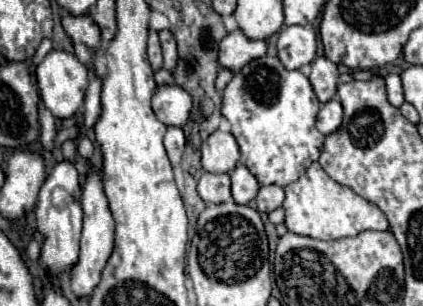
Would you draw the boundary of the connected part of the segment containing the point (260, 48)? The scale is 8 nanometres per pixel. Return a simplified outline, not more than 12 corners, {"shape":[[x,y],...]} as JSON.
{"shape":[[237,28],[219,44],[219,66],[239,70],[267,52]]}

